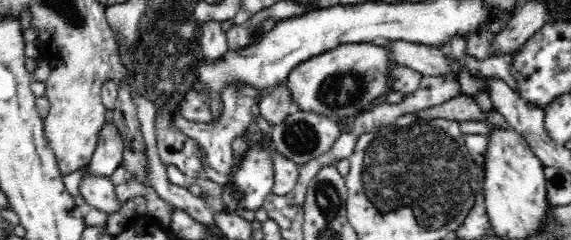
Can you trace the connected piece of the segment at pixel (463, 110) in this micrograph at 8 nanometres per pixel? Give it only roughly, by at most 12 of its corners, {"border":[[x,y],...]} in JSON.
{"border":[[454,97],[441,106],[414,112],[418,118],[486,120],[474,97]]}

